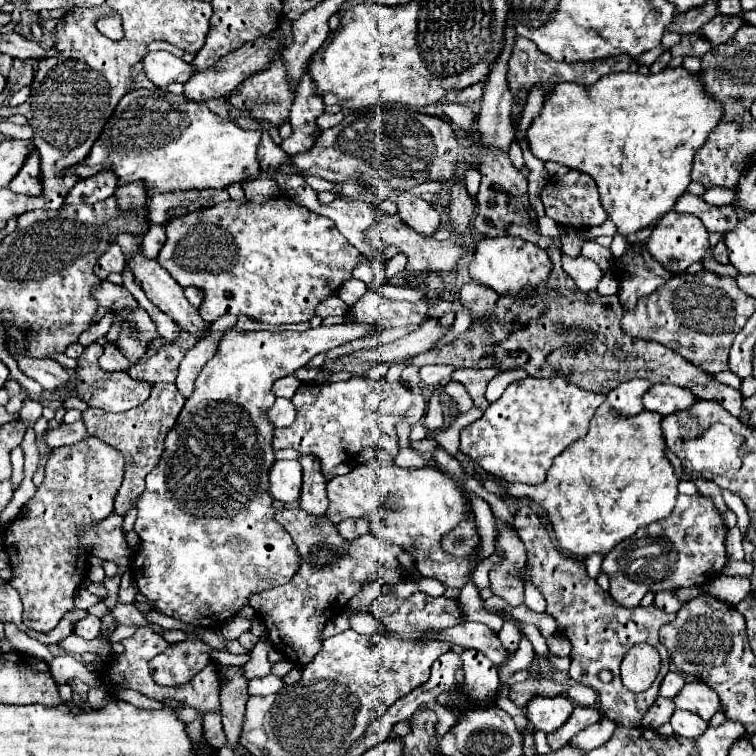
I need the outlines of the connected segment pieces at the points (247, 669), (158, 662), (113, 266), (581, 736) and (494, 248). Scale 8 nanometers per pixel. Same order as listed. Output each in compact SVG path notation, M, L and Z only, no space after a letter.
M260 637L258 643L254 645L252 653L250 653L248 663L244 663L244 667L242 667L244 673L246 673L246 677L248 677L248 681L270 673L270 667L272 667L272 665L270 665L268 659L266 659L266 655L268 655L270 649L272 649L272 645L270 645L268 637Z
M186 633L186 643L172 643L150 661L150 673L156 685L180 687L190 683L206 665L212 663L212 647L200 643L196 633Z
M114 243L96 263L94 273L98 279L106 279L110 273L122 273L124 271L124 255L122 249L118 247L118 243Z
M602 717L598 723L588 725L578 735L574 735L568 745L576 747L576 749L582 749L584 753L588 753L588 751L604 745L612 737L614 729L616 729L616 723L610 721L608 717Z
M488 237L478 241L474 259L468 265L468 273L476 283L494 289L498 295L510 295L516 299L524 297L522 291L526 287L534 291L538 287L546 287L550 271L552 271L552 261L548 259L546 251L536 243L524 241L520 237L496 237L496 239Z

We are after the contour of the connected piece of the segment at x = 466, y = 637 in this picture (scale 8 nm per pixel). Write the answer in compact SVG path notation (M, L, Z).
M462 621L456 627L440 631L440 635L438 633L430 633L426 637L428 639L440 639L440 641L452 641L452 643L482 651L496 665L502 665L506 661L506 649L502 647L498 635L484 623Z

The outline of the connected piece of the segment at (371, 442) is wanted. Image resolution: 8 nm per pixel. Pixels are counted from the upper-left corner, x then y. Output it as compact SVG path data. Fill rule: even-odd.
M352 377L338 383L300 385L292 397L296 407L296 421L286 429L276 429L272 447L294 447L302 455L316 455L322 461L322 471L332 471L356 451L364 447L382 447L392 457L398 455L396 423L410 417L410 425L424 419L426 399L414 395L402 383L388 383L386 379Z

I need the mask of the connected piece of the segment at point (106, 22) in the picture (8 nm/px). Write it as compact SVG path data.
M101 18L96 23L96 29L98 29L104 37L114 39L114 41L120 41L120 39L124 37L122 21L120 18Z

